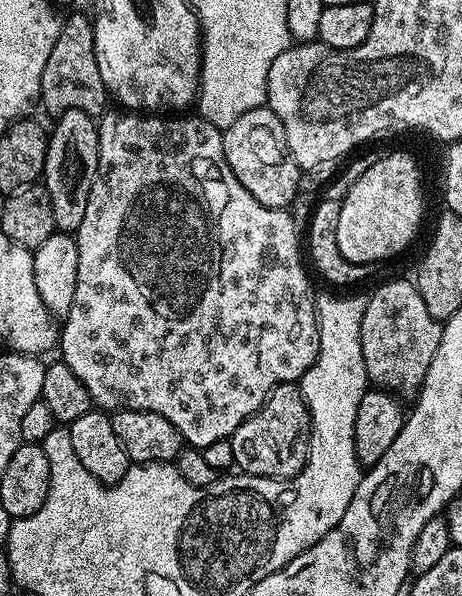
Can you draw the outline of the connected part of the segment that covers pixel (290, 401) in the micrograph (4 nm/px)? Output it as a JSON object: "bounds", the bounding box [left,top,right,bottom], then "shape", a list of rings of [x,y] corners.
{"bounds":[229,382,311,478],"shape":[[[296,382],[279,384],[250,418],[235,428],[229,439],[235,452],[234,467],[242,474],[260,478],[294,478],[309,460],[311,419],[305,397]]]}

